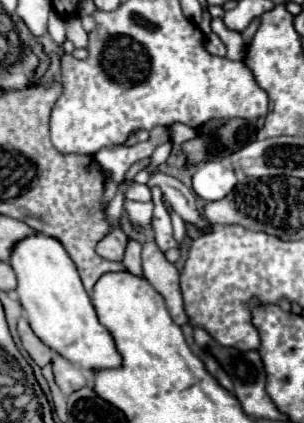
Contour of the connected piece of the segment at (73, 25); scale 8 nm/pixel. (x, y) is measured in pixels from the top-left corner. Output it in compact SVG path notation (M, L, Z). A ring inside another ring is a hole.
M77 16L67 20L65 28L67 28L67 38L73 42L75 48L85 48L87 46L87 32L81 28L81 22L79 22Z

